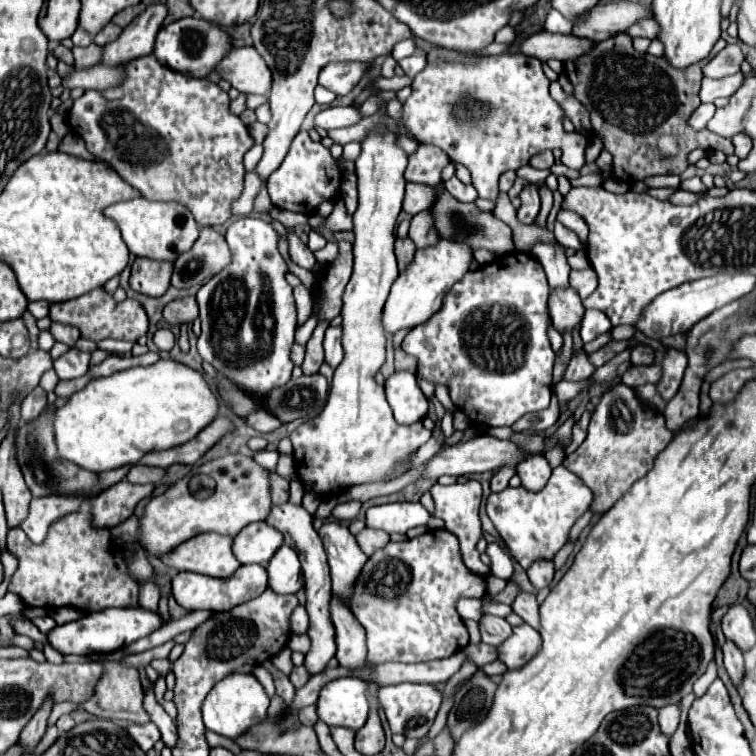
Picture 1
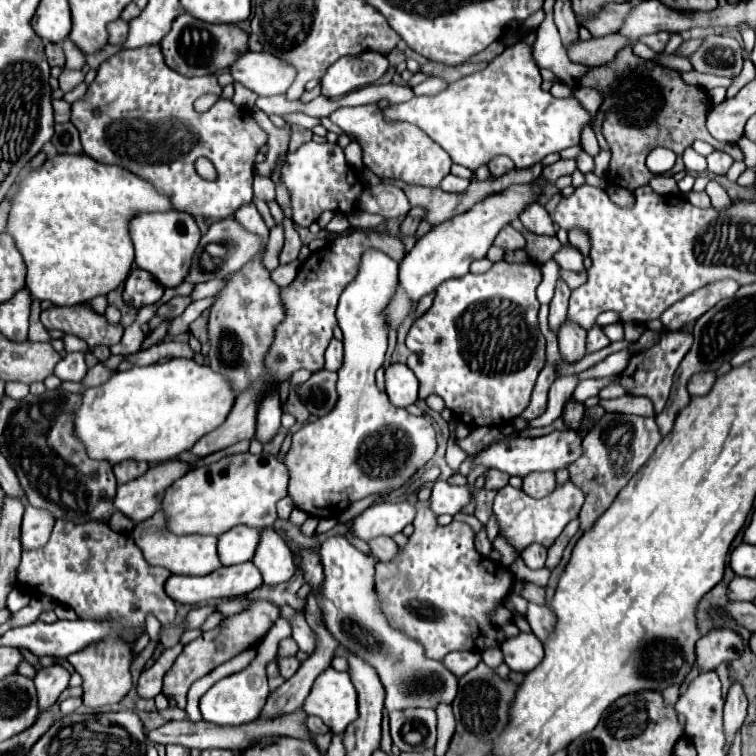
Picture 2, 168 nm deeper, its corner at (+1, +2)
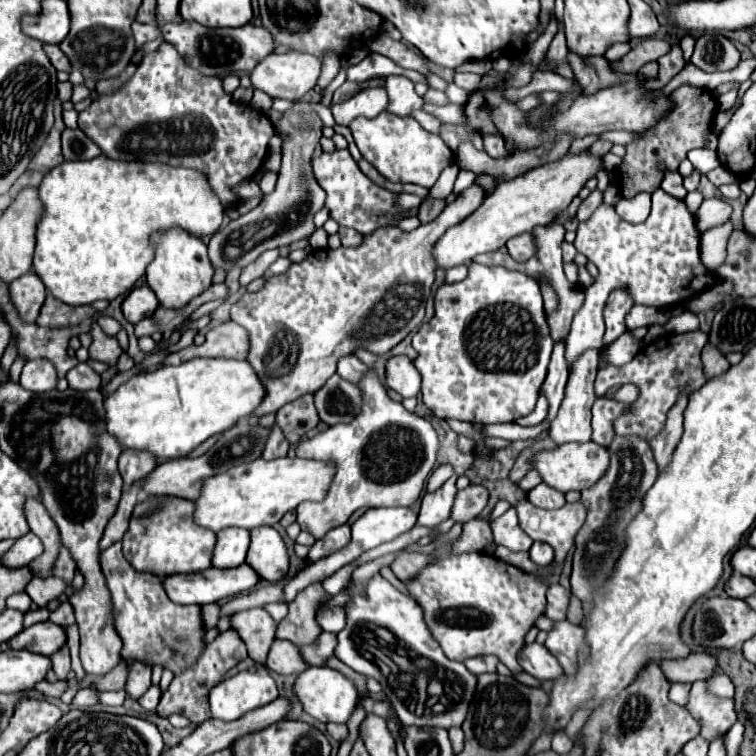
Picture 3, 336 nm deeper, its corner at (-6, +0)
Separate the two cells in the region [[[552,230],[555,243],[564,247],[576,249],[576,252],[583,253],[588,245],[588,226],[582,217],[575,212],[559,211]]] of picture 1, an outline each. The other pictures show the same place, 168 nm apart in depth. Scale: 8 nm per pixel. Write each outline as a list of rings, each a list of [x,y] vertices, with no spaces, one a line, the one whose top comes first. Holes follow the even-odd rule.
[[[559,211],[556,215],[559,222],[567,225],[569,230],[576,232],[577,236],[580,236],[581,244],[585,247],[588,245],[587,230],[588,226],[582,217],[575,214],[575,212]]]
[[[556,220],[554,228],[552,230],[555,243],[561,244],[564,247],[571,249],[576,249],[576,252],[583,253],[585,251],[585,246],[581,244],[580,236],[576,235],[576,232],[569,230],[567,225]]]

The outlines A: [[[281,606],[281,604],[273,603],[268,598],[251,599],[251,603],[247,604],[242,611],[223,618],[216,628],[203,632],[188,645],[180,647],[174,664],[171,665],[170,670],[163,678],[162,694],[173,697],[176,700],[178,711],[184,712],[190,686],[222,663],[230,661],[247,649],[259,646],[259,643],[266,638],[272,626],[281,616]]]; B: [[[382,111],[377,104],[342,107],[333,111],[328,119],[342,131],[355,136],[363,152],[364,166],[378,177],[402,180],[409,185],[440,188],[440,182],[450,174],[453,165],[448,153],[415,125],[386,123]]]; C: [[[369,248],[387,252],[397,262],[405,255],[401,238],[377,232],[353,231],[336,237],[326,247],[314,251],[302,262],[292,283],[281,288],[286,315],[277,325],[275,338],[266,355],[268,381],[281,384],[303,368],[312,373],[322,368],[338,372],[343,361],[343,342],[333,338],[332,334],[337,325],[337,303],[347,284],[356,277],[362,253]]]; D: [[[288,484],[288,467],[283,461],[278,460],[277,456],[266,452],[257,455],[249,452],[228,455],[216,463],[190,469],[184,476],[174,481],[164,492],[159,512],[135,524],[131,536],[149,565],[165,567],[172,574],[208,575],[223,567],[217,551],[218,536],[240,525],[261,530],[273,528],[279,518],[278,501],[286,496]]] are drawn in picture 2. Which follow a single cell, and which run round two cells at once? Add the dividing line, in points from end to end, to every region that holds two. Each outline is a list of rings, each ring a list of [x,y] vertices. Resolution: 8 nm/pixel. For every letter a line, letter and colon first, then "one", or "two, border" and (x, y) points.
A: one
B: one
C: two, border (333, 338), (325, 348), (323, 367)
D: two, border (159, 512), (163, 515), (165, 526), (172, 532), (212, 532), (216, 538)

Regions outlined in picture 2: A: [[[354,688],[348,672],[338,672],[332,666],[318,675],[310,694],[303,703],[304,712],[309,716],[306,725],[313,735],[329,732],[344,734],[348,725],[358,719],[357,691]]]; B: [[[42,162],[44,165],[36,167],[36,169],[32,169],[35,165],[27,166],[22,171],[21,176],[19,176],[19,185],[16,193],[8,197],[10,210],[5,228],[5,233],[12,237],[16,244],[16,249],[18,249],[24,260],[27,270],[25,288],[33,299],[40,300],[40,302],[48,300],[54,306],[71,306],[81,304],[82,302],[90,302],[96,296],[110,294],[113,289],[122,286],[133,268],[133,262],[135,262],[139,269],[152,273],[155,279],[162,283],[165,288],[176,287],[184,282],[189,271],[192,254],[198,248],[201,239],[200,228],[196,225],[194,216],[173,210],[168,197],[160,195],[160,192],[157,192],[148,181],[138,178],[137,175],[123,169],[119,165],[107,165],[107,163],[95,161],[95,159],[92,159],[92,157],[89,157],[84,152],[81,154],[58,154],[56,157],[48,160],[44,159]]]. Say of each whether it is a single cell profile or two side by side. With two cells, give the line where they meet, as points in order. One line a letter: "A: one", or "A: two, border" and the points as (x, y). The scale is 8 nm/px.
A: two, border (308, 715), (316, 715), (327, 726), (329, 731)
B: two, border (172, 210), (138, 211), (129, 219), (127, 231), (133, 246), (135, 261)

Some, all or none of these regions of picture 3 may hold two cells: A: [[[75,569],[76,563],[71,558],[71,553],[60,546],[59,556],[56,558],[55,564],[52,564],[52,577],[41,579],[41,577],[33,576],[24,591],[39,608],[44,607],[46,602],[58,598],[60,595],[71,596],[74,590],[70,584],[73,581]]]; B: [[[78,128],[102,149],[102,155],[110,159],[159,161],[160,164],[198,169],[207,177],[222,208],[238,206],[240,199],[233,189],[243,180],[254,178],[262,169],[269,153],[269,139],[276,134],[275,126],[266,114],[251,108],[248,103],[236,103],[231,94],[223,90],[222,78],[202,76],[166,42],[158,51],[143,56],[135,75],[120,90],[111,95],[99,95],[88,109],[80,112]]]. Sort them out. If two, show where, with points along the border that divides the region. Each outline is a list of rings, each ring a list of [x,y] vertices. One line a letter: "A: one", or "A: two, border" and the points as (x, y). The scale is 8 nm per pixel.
A: two, border (52, 576), (58, 576), (68, 584), (64, 590), (65, 593)
B: one

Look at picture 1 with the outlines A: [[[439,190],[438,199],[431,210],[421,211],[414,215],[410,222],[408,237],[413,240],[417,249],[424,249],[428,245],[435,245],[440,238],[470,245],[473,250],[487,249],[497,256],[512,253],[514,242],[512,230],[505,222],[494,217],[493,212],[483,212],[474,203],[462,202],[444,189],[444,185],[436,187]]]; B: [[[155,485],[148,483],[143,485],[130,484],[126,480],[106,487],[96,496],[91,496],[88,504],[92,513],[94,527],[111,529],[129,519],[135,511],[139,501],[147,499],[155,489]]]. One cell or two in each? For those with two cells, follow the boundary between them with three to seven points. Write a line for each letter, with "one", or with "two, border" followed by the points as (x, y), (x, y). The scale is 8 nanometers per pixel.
A: two, border (431, 210), (430, 213), (434, 226), (440, 237)
B: one

